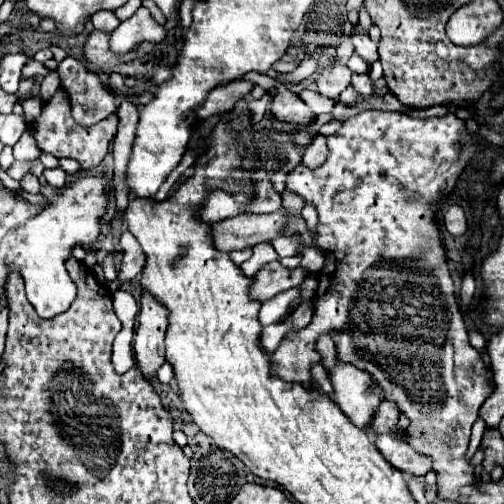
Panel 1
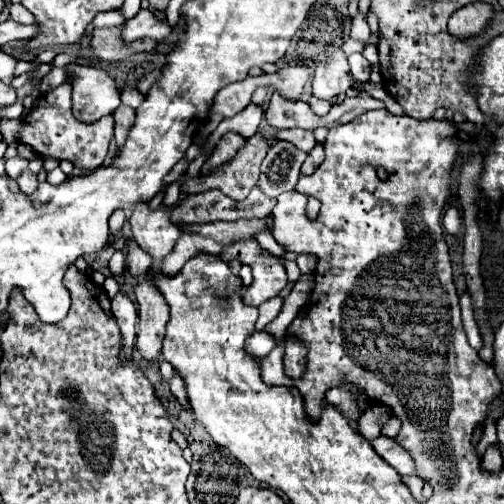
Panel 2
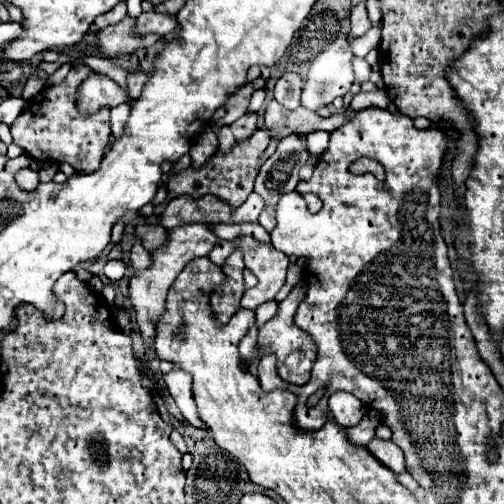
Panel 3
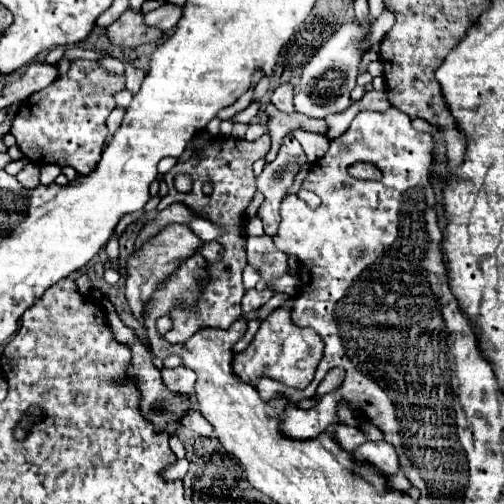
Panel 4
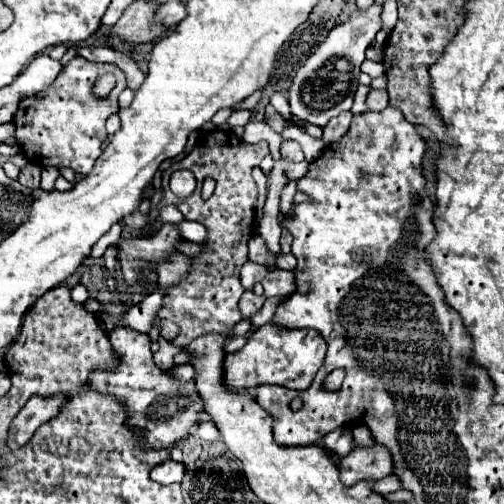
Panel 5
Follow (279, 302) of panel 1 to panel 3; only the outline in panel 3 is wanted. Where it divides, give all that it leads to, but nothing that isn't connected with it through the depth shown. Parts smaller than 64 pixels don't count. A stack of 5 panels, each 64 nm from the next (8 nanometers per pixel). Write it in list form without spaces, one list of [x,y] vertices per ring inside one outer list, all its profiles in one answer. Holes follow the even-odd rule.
[[[268,300],[264,302],[260,308],[256,308],[256,326],[262,328],[278,310],[278,302],[276,300]]]

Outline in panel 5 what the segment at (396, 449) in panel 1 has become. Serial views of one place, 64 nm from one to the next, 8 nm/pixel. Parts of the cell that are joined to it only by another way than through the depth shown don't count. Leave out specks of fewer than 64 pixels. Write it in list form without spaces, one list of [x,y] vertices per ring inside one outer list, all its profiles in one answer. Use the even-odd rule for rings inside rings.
[[[374,444],[368,448],[354,448],[340,460],[340,476],[346,486],[360,480],[380,480],[392,474],[392,454],[386,446]]]

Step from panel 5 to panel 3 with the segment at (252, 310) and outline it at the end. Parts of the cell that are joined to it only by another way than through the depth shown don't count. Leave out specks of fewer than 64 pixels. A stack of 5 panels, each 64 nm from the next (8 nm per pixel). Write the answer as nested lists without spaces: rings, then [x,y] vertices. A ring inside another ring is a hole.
[[[238,236],[234,240],[220,240],[220,244],[216,246],[216,250],[210,252],[210,260],[220,260],[220,258],[228,258],[234,250],[240,250],[242,256],[244,256],[244,264],[246,268],[250,268],[254,272],[254,276],[258,278],[258,284],[252,288],[252,290],[246,290],[246,294],[242,296],[242,306],[244,308],[258,308],[260,304],[268,302],[268,300],[274,300],[274,296],[278,294],[278,290],[284,286],[286,281],[287,269],[289,266],[289,258],[283,252],[278,252],[250,236]]]

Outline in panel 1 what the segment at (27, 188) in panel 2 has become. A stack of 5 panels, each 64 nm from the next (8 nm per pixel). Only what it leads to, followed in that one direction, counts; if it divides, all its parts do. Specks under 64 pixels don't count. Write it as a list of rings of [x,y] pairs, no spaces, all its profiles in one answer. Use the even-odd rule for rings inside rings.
[[[26,174],[22,180],[20,180],[20,186],[24,188],[24,192],[30,192],[30,194],[38,194],[40,192],[40,182],[34,174]]]

